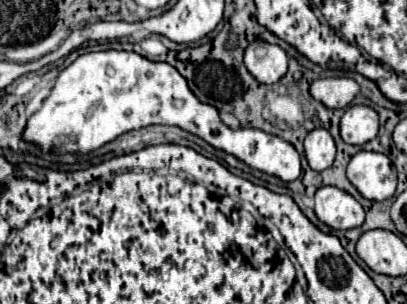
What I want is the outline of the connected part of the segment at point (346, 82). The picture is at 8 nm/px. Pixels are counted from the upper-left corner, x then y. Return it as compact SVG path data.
M331 77L313 81L309 91L313 99L321 101L325 107L343 109L355 99L355 95L359 93L359 85L349 77Z

